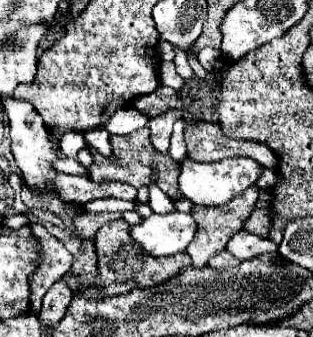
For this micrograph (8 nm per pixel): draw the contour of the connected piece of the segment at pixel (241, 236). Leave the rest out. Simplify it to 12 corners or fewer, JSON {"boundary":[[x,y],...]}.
{"boundary":[[239,230],[227,244],[237,260],[271,254],[281,262],[275,242]]}

